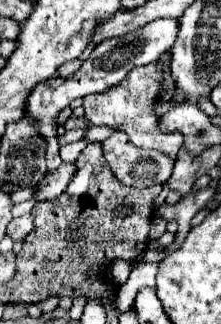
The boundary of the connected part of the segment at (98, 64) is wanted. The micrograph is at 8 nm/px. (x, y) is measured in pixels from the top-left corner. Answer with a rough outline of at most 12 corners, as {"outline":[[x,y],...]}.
{"outline":[[178,18],[108,38],[76,74],[38,84],[26,116],[48,142],[48,176],[62,164],[58,112],[120,84],[172,50]]}

